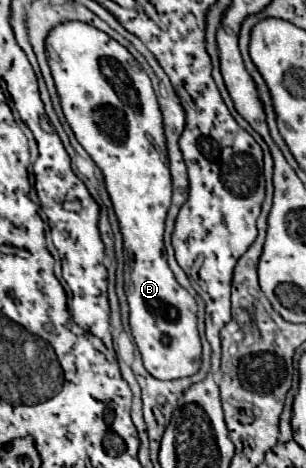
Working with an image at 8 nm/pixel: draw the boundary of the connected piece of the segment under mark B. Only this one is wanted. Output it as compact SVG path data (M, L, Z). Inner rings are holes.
M65 22L65 26L57 26L57 30L49 34L45 48L47 48L47 60L55 78L55 86L61 98L65 118L71 130L75 132L79 144L101 168L105 176L105 188L111 196L115 214L119 218L119 226L123 234L123 250L125 250L125 294L131 308L129 324L131 324L135 344L141 352L143 366L157 380L175 380L175 378L193 376L201 368L197 302L185 288L177 284L165 260L163 230L165 230L165 216L171 206L171 174L169 174L169 164L163 158L163 152L167 152L163 116L161 116L151 80L141 70L137 60L127 52L127 48L123 48L119 42L109 38L105 32L93 30L93 26L85 26L83 22ZM103 106L121 110L125 116L125 122L119 122L119 124L115 122L115 128L103 128L101 122L95 122L97 120L95 112Z

